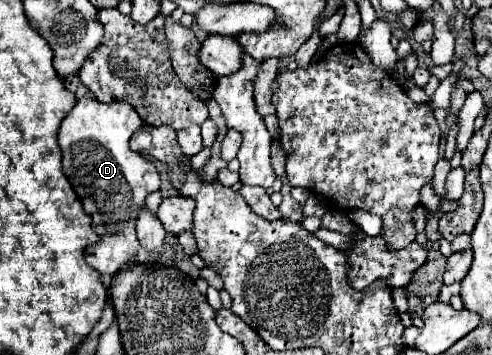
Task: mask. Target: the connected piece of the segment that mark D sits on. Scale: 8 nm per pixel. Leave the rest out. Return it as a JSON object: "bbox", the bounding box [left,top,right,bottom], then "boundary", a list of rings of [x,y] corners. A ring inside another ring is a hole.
{"bbox":[58,96,160,276],"boundary":[[[84,96],[66,114],[58,132],[64,172],[80,196],[84,210],[92,212],[92,226],[100,236],[100,242],[86,250],[86,262],[104,276],[114,276],[128,260],[136,258],[140,248],[134,230],[138,210],[150,192],[160,190],[156,166],[128,146],[140,126],[142,120],[128,102],[104,104],[92,96]]]}

